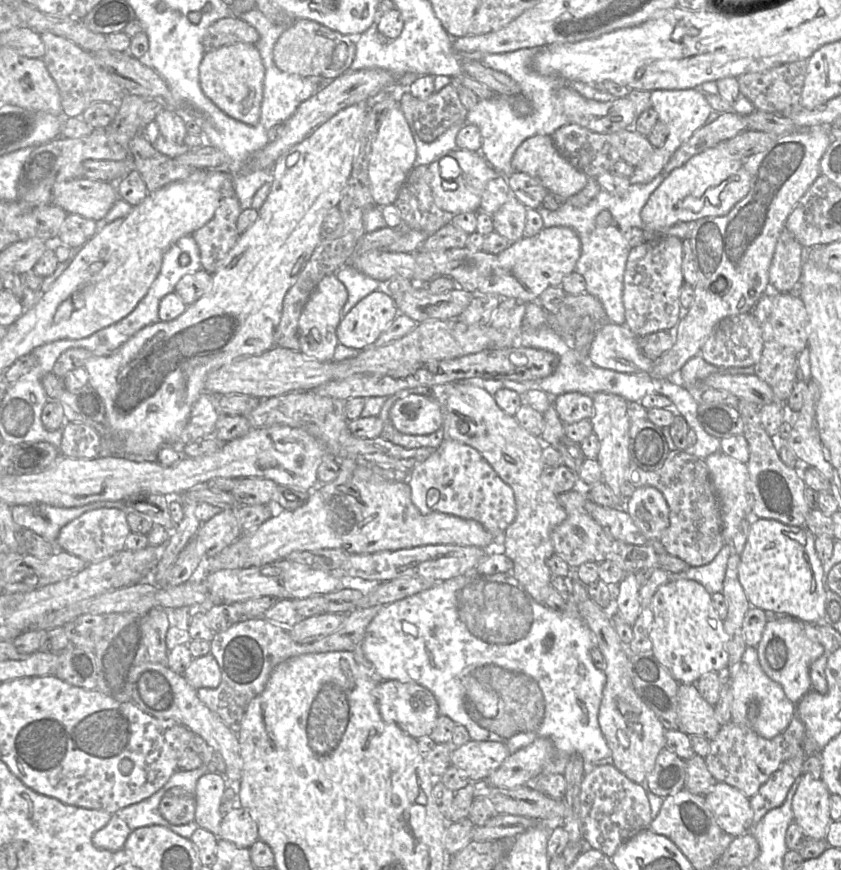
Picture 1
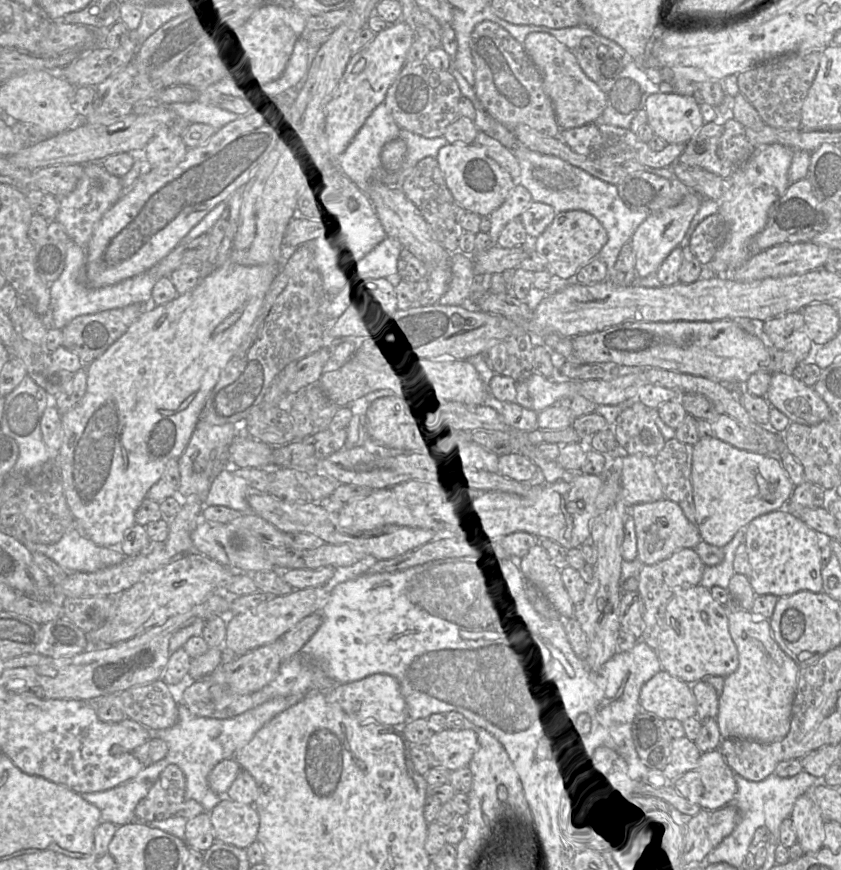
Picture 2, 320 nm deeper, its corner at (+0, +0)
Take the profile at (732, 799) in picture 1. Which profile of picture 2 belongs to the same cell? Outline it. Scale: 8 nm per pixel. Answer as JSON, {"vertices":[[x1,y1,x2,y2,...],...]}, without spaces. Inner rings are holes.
{"vertices":[[717,749,702,753,695,768,673,781,673,787,701,810,715,811,734,802,734,775]]}

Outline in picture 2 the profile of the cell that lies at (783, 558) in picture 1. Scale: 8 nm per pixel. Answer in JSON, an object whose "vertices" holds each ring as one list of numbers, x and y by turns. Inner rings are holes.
{"vertices":[[779,509,753,519,745,528,745,544,751,566,750,584,757,596,772,594,778,598,799,591,822,592,820,535,787,509]]}

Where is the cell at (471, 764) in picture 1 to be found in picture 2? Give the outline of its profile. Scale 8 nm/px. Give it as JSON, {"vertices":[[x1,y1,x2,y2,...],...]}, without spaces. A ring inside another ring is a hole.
{"vertices":[[444,729,433,733,427,740,431,767,444,767,450,771,468,766,479,749,474,729]]}

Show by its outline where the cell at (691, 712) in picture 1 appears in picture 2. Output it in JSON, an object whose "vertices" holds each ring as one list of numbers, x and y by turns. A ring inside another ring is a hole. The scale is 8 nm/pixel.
{"vertices":[[660,670,641,688,640,709,662,720,696,717,692,685]]}

